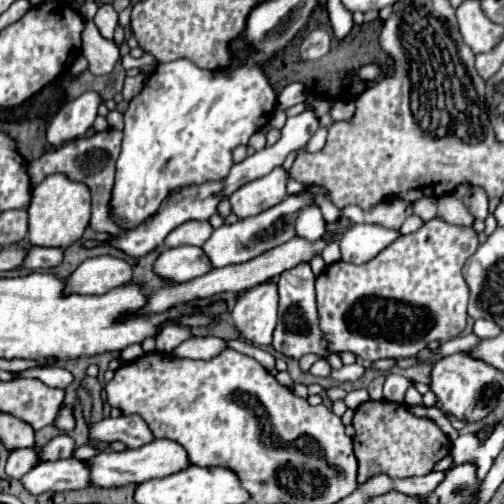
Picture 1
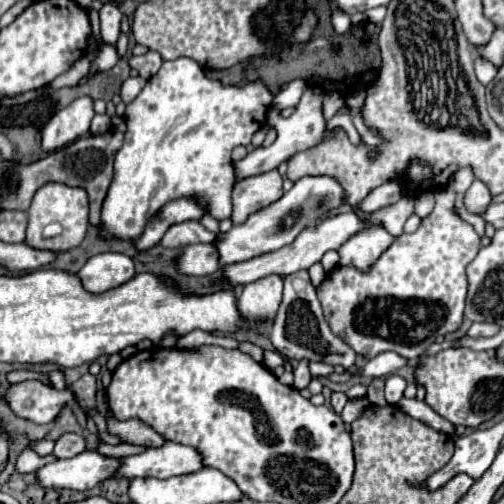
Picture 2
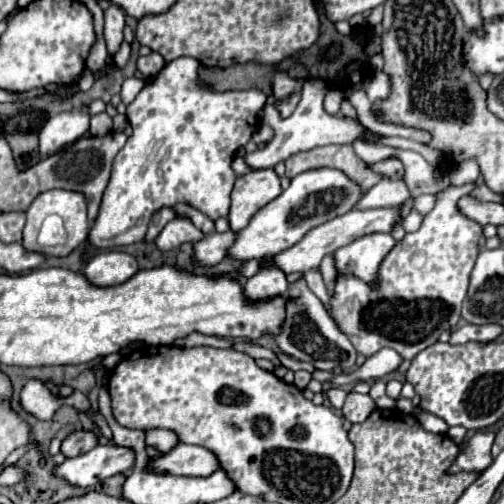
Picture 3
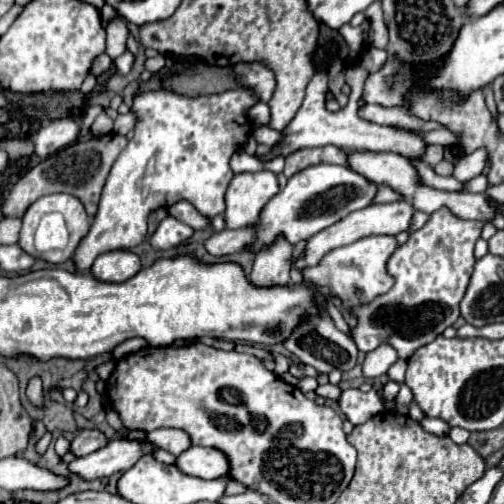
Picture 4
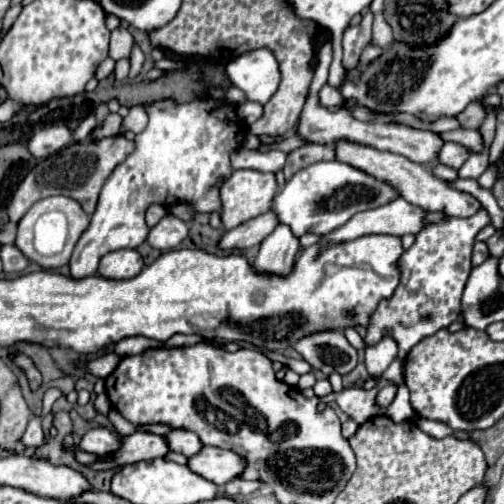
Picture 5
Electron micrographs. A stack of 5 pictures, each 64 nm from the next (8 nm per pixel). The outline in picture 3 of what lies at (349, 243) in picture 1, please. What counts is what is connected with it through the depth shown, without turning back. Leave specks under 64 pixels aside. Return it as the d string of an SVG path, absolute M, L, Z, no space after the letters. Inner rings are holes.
M368 234L354 240L348 246L342 246L334 252L334 264L338 276L356 276L368 286L378 286L378 270L384 256L396 246L396 240L390 234Z

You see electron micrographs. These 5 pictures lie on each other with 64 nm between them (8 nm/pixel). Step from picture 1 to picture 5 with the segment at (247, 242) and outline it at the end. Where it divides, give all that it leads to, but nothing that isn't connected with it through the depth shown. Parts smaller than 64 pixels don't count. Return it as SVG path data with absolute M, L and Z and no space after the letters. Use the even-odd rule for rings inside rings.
M328 160L310 164L296 172L292 180L286 182L282 192L276 194L272 208L276 210L280 222L288 224L296 236L302 236L304 232L326 236L328 232L342 228L354 214L390 204L396 198L400 198L400 192L388 182L376 180L374 176L368 176L368 172L352 168L350 164Z

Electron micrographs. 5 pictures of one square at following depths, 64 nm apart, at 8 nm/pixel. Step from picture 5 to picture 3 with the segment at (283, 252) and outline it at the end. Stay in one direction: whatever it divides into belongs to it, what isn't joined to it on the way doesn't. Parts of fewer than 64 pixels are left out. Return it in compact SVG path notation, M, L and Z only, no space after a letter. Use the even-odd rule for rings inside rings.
M260 264L260 272L248 278L244 284L244 294L250 300L262 300L270 296L282 296L288 292L286 274L280 272L274 264Z

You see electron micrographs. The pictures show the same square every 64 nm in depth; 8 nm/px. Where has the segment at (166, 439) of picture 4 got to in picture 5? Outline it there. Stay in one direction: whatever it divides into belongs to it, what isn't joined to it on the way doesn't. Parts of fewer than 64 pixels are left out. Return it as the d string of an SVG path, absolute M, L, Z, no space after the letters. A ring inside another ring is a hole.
M172 430L166 434L166 438L168 446L184 456L194 456L196 452L200 452L200 448L204 448L204 444L200 444L200 438L188 430Z

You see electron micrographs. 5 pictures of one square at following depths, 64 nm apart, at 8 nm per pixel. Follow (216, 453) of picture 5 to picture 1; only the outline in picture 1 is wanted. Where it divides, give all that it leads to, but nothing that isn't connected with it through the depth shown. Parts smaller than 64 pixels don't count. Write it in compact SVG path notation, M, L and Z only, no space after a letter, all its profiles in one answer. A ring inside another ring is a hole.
M154 439L154 442L136 448L136 450L124 450L124 452L102 452L94 458L90 458L92 464L92 486L126 486L126 484L140 484L144 480L152 478L164 478L170 474L176 474L184 468L190 468L188 464L188 452L180 448L174 440Z

